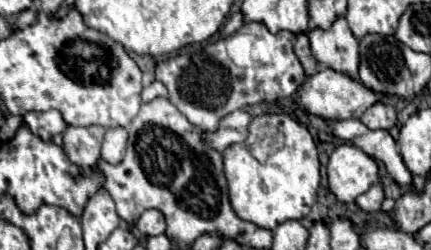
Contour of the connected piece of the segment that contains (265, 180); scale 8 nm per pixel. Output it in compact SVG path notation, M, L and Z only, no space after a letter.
M288 114L256 116L248 138L224 152L224 174L234 212L258 228L274 230L286 220L302 220L316 202L320 186L316 144L308 128Z

